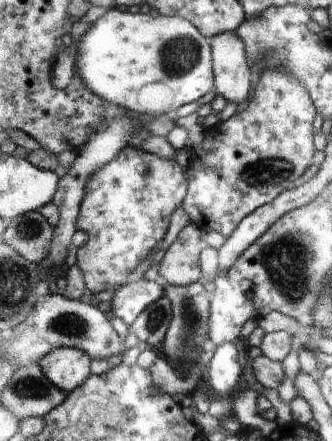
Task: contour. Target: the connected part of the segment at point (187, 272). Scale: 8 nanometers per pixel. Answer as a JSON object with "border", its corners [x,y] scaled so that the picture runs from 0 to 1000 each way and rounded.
{"border":[[[566,508],[536,531],[536,540],[497,565],[497,578],[479,594],[482,628],[494,630],[518,649],[566,649],[581,639],[599,637],[602,617],[602,571],[611,562],[611,517],[593,510]]]}

